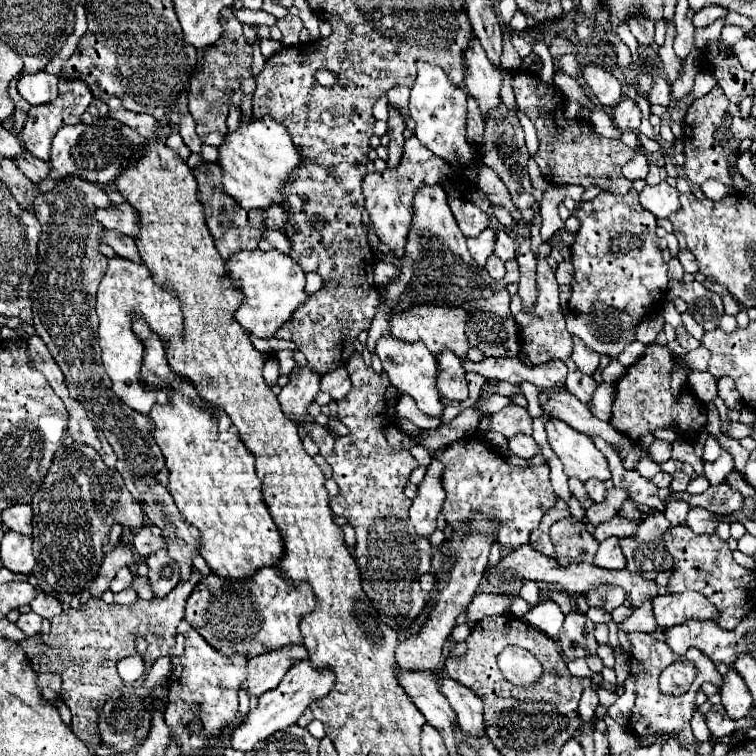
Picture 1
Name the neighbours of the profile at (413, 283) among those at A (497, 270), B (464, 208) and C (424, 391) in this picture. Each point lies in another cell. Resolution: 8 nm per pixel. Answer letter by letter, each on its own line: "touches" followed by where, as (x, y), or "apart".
A: touches (489, 274)
B: touches (455, 219)
C: touches (380, 338)

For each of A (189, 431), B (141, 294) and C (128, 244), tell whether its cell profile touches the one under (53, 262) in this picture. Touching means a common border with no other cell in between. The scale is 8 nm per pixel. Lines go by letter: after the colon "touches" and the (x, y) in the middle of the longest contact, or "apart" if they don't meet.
A: touches (184, 518)
B: touches (100, 350)
C: touches (100, 237)

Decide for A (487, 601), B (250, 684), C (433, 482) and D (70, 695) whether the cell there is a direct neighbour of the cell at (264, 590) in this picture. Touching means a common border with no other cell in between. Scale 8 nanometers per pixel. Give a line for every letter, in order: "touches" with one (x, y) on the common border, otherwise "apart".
A: apart
B: touches (276, 648)
C: apart
D: touches (188, 599)

